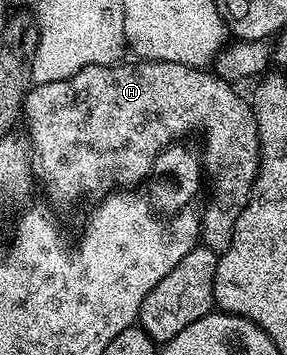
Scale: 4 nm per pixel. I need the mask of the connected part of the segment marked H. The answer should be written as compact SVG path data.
M139 59L138 64L105 64L86 66L72 78L60 82L34 84L22 106L25 135L36 161L36 176L42 179L46 192L62 204L70 204L81 196L101 197L118 186L138 186L151 175L154 162L162 149L171 142L181 141L189 132L202 131L206 139L204 160L207 165L218 164L218 204L210 204L201 213L201 243L213 252L228 250L236 218L248 206L258 163L262 161L260 134L253 107L237 92L235 85L215 76L206 68L193 68L180 62L160 62Z

